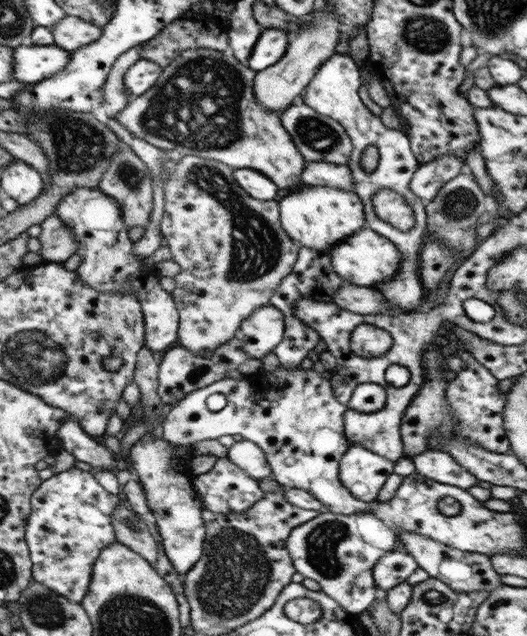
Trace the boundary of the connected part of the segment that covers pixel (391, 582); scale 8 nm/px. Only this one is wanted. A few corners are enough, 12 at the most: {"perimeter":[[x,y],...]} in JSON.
{"perimeter":[[405,550],[377,560],[373,579],[388,591],[420,567]]}

